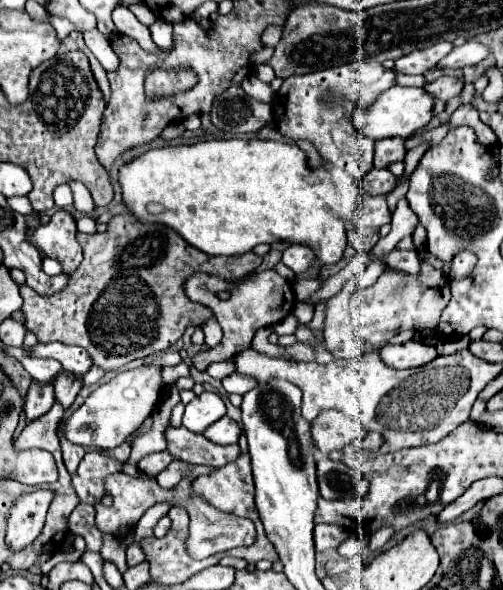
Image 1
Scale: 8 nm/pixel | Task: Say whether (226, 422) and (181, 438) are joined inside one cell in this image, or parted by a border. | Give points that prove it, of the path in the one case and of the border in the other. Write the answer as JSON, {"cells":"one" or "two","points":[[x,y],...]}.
{"cells":"two","points":[[203,434],[206,438],[208,438],[208,440],[210,440],[210,442],[215,442],[216,444],[222,446],[238,445]]}

